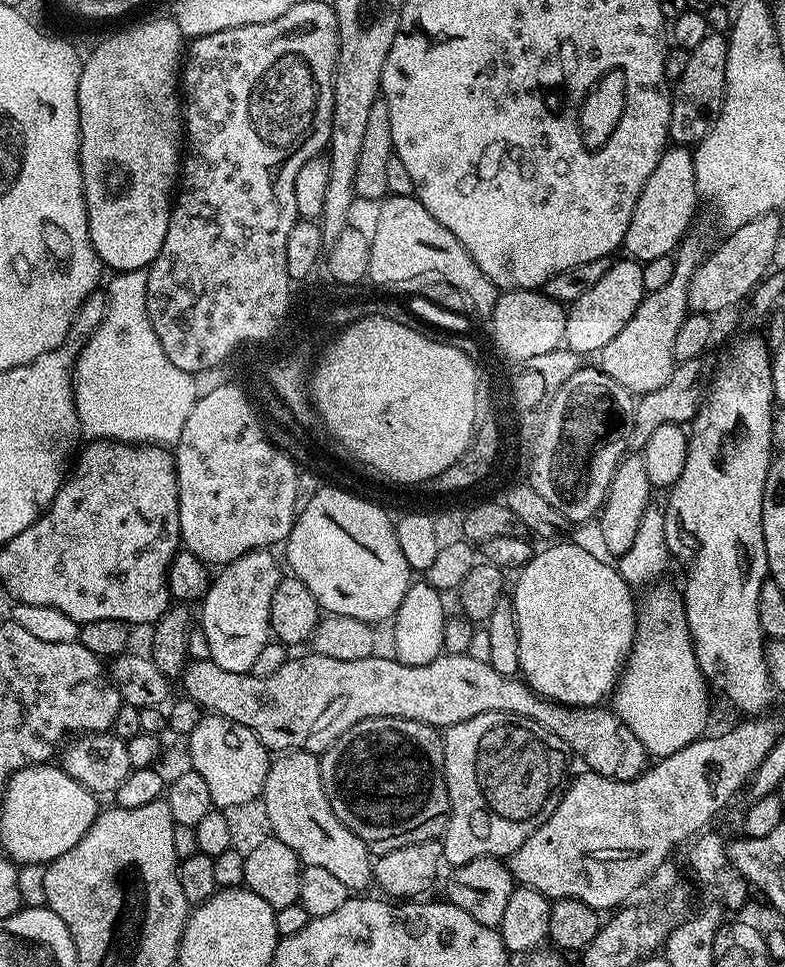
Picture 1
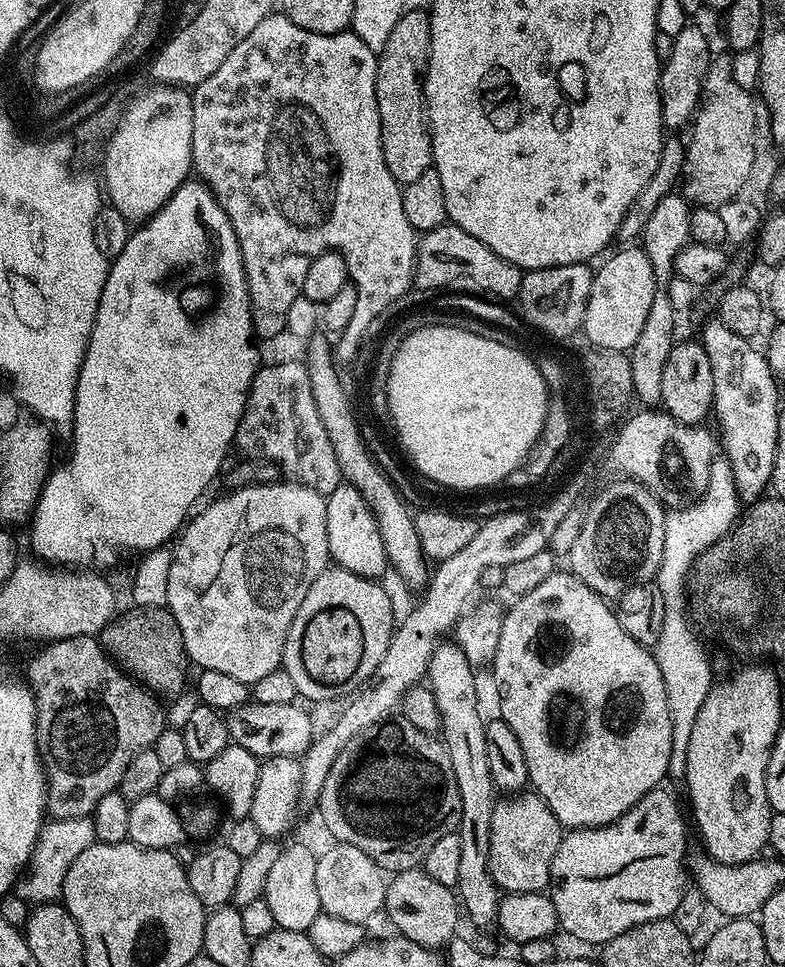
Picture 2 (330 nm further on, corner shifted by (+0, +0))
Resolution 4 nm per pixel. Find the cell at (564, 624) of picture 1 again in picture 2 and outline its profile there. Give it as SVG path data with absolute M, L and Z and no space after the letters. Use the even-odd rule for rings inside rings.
M555 570L548 578L525 596L511 601L512 609L503 613L501 634L498 638L496 655L490 661L492 676L496 679L496 688L500 691L499 719L514 730L519 745L522 746L522 758L526 758L528 783L531 791L542 797L546 806L558 818L561 829L601 828L626 814L648 792L655 792L668 776L671 754L671 722L670 709L667 706L666 685L662 680L658 662L653 653L644 648L626 630L622 630L622 622L618 622L613 605L599 596L586 582L582 582L570 570Z

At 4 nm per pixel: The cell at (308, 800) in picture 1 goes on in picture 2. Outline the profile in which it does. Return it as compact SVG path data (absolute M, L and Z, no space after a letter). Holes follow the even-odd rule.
M423 867L395 873L387 881L387 885L383 911L388 912L388 920L396 927L393 929L399 935L410 942L418 942L424 948L437 950L443 949L457 935L456 923L460 916L462 920L458 897L453 889L442 886L442 882L434 882L434 878L430 878Z

